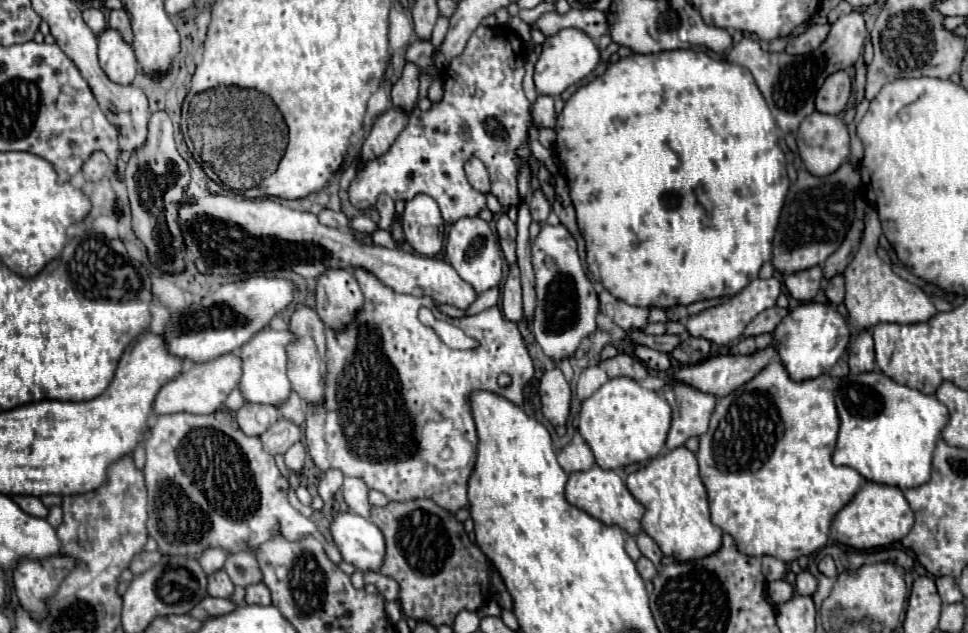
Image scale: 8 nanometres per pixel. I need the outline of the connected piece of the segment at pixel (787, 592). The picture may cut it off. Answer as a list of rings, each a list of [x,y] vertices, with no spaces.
[[[785,580],[767,582],[767,596],[771,598],[773,604],[783,604],[783,602],[787,602],[793,596],[793,588]]]

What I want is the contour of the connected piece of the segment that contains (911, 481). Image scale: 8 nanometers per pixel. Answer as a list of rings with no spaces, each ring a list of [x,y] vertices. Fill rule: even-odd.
[[[881,370],[847,374],[835,388],[839,436],[833,452],[835,466],[855,468],[865,480],[909,490],[931,476],[935,442],[949,420],[949,410],[935,398],[897,384]]]

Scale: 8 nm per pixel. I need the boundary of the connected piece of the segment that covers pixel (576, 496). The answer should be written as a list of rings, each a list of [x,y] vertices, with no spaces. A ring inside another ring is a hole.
[[[593,466],[585,472],[569,474],[569,480],[567,480],[567,486],[565,486],[565,498],[567,498],[569,504],[577,506],[579,510],[587,512],[589,516],[597,518],[599,522],[603,522],[607,526],[615,524],[629,534],[637,534],[641,530],[639,522],[641,522],[645,508],[629,494],[623,480],[613,470],[603,470],[599,466]]]

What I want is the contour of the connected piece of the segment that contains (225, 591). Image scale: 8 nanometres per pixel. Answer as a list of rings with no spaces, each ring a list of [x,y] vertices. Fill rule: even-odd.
[[[225,570],[213,572],[207,580],[209,580],[209,584],[207,584],[207,594],[209,594],[209,596],[229,598],[229,596],[233,594],[233,584],[231,584],[229,576],[225,574]]]

